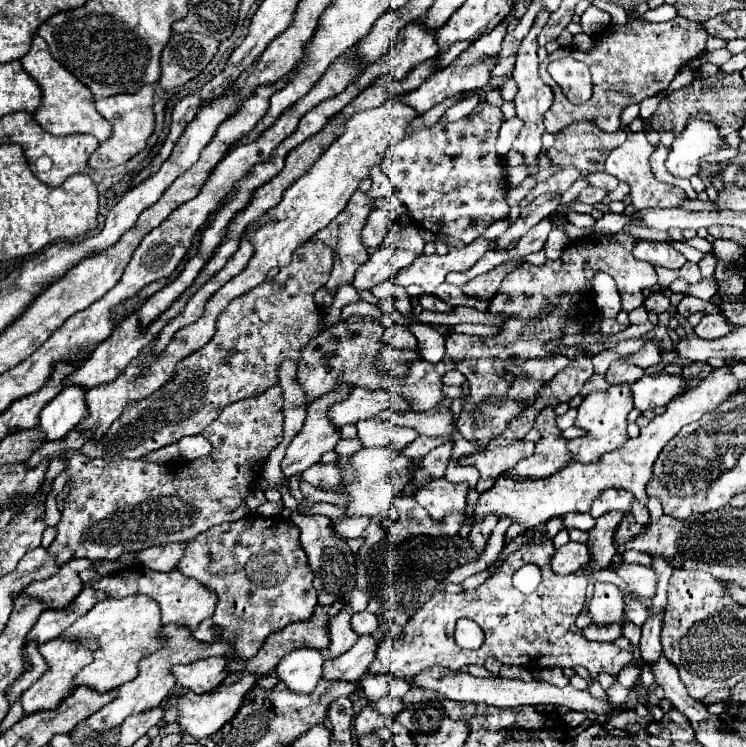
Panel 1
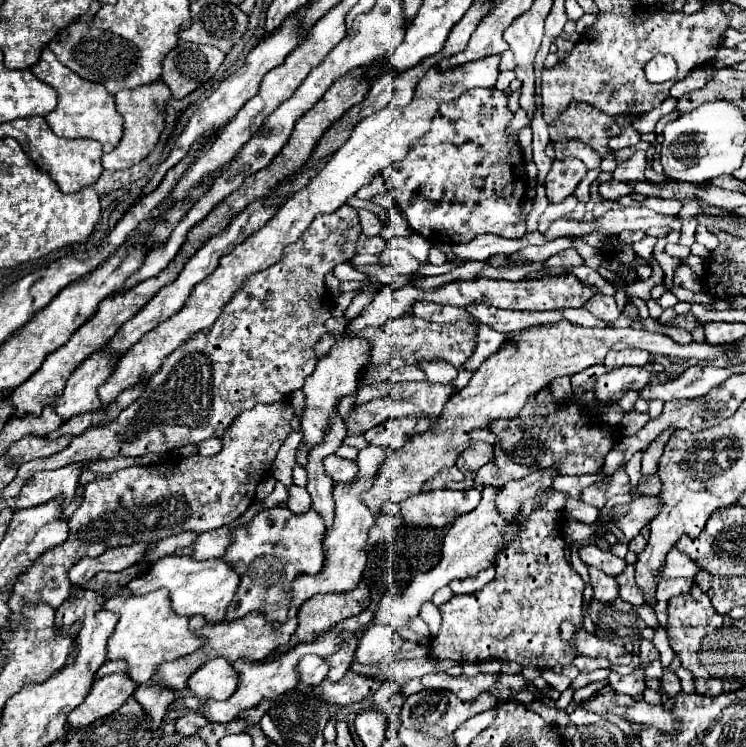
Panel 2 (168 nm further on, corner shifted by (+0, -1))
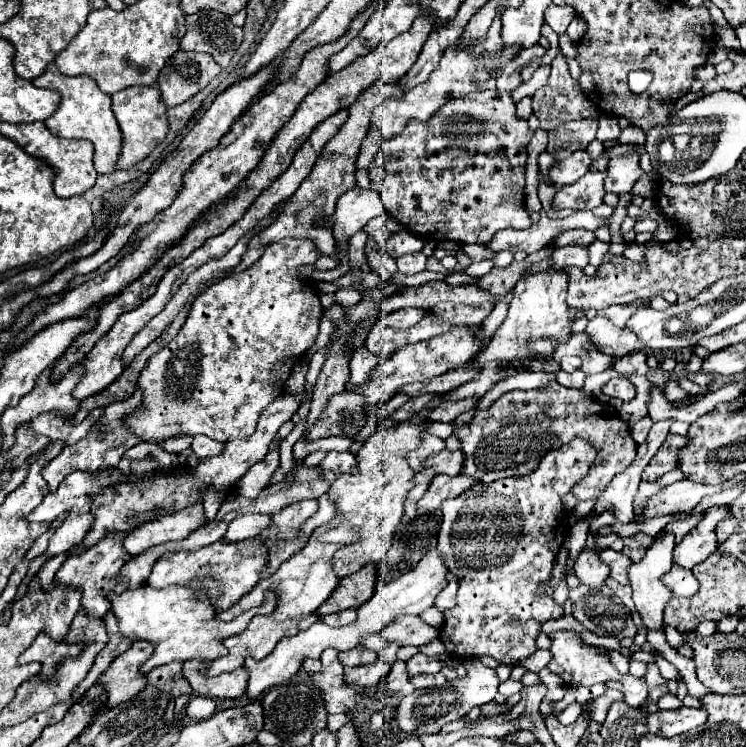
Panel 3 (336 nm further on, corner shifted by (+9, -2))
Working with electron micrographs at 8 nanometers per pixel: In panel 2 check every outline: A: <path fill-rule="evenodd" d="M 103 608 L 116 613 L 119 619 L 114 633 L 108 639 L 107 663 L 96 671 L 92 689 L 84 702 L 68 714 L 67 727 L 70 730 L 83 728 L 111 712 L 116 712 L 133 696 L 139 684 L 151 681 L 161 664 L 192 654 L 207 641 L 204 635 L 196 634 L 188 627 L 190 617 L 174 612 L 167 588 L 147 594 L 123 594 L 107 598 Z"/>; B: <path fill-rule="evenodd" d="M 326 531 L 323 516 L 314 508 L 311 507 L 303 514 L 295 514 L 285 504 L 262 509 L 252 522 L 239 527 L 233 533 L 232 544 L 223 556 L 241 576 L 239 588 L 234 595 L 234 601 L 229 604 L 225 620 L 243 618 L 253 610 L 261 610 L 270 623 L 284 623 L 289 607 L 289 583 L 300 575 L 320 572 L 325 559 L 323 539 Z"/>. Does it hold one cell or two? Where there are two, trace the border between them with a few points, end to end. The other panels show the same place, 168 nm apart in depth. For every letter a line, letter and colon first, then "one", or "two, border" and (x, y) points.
A: two, border (107, 661), (110, 659), (122, 659), (125, 662), (127, 674), (138, 685)
B: one

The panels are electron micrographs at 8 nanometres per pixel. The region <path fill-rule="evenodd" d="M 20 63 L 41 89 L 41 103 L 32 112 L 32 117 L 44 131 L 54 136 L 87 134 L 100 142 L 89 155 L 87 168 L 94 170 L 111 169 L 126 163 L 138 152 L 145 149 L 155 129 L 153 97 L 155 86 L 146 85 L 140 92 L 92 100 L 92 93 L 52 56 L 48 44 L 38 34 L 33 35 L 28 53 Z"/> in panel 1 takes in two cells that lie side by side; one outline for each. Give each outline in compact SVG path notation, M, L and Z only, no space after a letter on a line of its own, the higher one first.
M33 35L28 53L20 58L20 63L26 74L36 81L37 86L40 86L41 103L32 112L32 117L44 131L54 136L92 135L100 143L109 138L112 127L100 113L97 113L91 91L58 63L40 35Z
M146 85L137 93L121 94L95 101L97 113L100 113L108 121L112 129L109 138L100 143L100 146L92 152L92 155L89 155L88 169L103 170L120 166L145 149L147 141L149 141L149 137L155 129L154 94L155 86Z

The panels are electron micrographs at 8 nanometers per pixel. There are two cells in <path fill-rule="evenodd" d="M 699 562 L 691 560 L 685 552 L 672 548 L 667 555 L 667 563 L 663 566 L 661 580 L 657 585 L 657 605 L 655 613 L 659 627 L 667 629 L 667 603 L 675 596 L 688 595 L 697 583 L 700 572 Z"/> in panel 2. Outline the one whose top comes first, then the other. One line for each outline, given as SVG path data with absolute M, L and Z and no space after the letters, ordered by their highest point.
M672 548L667 555L667 563L663 566L661 579L665 578L683 578L696 579L701 567L699 562L691 560L685 552Z
M665 578L659 580L656 589L657 605L655 607L659 627L667 629L667 603L670 599L675 596L688 595L696 583L696 579Z

